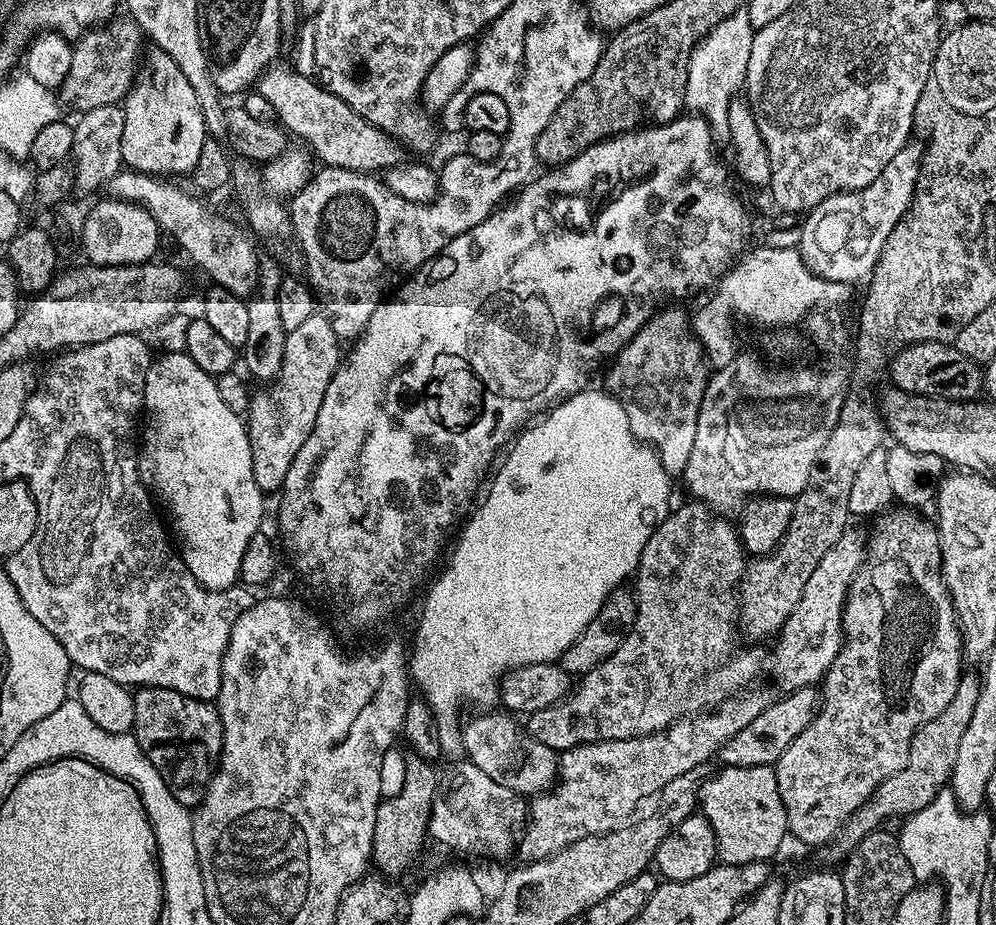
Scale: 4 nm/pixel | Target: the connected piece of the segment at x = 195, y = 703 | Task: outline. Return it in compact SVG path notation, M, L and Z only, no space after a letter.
M137 687L134 692L134 735L144 756L158 770L170 794L189 810L204 801L204 792L220 763L222 722L215 703L190 698L169 688Z

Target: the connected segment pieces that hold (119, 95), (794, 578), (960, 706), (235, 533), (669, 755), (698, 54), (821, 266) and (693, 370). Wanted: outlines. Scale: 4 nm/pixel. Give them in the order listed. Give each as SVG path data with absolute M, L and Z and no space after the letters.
M124 14L89 28L75 41L70 70L58 90L59 99L67 107L69 104L70 107L77 108L77 113L80 114L94 110L94 106L120 104L136 83L138 69L142 64L142 53L145 51L144 44L146 45L144 33L140 31L135 20Z
M849 391L844 398L844 405L840 411L838 422L834 430L830 430L830 438L826 438L826 446L818 450L818 458L814 458L814 466L810 466L810 478L808 485L800 492L794 500L794 514L790 518L790 526L782 538L782 542L774 551L766 556L758 556L747 561L744 569L744 577L740 579L738 596L742 603L738 608L738 620L742 625L742 632L749 636L749 641L760 642L775 637L780 628L790 618L794 606L798 606L798 598L802 598L802 590L806 586L810 574L814 574L814 569L818 562L826 555L826 550L842 538L842 534L849 527L850 517L848 507L850 506L850 489L854 486L854 474L858 474L858 469L862 466L862 461L874 454L874 450L881 447L886 440L886 429L884 418L880 414L879 407L864 392Z
M968 674L961 675L960 685L950 706L946 706L946 710L942 710L938 718L923 724L914 734L910 742L908 764L902 770L898 770L898 774L886 778L886 782L878 785L875 794L840 829L838 841L840 840L842 853L850 853L860 840L877 831L883 825L880 823L887 816L907 818L912 813L922 810L922 806L934 802L939 792L945 791L946 785L952 779L954 758L958 758L958 742L962 742L962 734L966 734L966 726L970 726L970 718L974 714L974 702L978 702L979 693L980 680Z
M187 351L169 352L153 359L146 374L142 412L145 417L148 415L148 425L145 428L143 425L142 447L138 452L140 480L159 503L161 500L168 507L168 512L172 515L170 528L174 533L175 543L178 545L180 559L184 561L190 574L194 574L197 582L208 591L222 592L226 588L233 587L240 580L240 567L242 566L242 558L246 554L246 546L250 546L250 538L254 538L254 534L261 531L263 524L260 523L264 520L264 500L266 500L265 493L261 492L258 482L254 482L254 462L252 461L250 438L245 421L238 414L234 414L234 410L230 410L230 406L226 406L226 402L222 402L222 394L218 394L218 386L213 376L206 374L206 370L202 370L202 366L198 366L198 362L194 362L194 358L190 358Z
M737 694L729 696L715 710L705 711L703 714L693 715L691 718L677 720L670 727L665 728L662 732L655 732L650 736L639 736L638 738L626 738L625 740L599 740L593 744L580 744L576 748L569 748L567 752L561 752L558 756L558 779L555 785L548 789L547 792L541 792L531 797L530 803L526 808L526 823L523 825L522 833L524 837L519 837L518 848L520 844L521 861L531 862L533 860L544 860L547 856L553 856L555 852L561 852L564 848L569 848L574 842L578 842L582 838L590 838L591 836L604 836L608 832L612 832L615 828L621 827L625 822L633 819L632 811L639 806L643 800L651 801L666 786L666 782L671 782L673 778L679 778L680 775L686 774L690 770L707 765L707 760L717 755L720 748L730 738L734 738L734 734L738 734L738 730L742 730L742 726L750 726L750 722L754 722L754 718L758 718L762 707L761 701L747 700L747 695Z
M747 11L734 12L696 43L688 60L684 103L689 113L704 117L717 142L730 141L730 102L737 99L744 88L753 35Z
M909 142L894 154L894 158L890 158L886 170L882 170L870 186L834 194L803 217L798 249L802 262L814 275L853 286L859 285L859 280L864 282L871 277L882 254L882 246L886 246L886 238L890 238L890 232L912 204L921 159L921 145Z
M664 306L659 309L650 319L644 321L643 326L638 330L638 334L634 334L634 338L630 338L630 342L621 352L611 361L612 369L608 372L607 391L616 397L617 402L626 410L626 418L630 422L630 430L636 436L641 444L648 444L656 451L658 458L662 462L662 466L668 472L669 476L679 477L686 470L686 462L690 462L690 450L694 446L694 433L698 431L698 414L702 406L702 398L706 394L706 386L708 385L708 377L710 375L710 365L705 359L705 352L701 347L699 340L693 335L693 329L690 327L689 313L683 312L680 306Z

